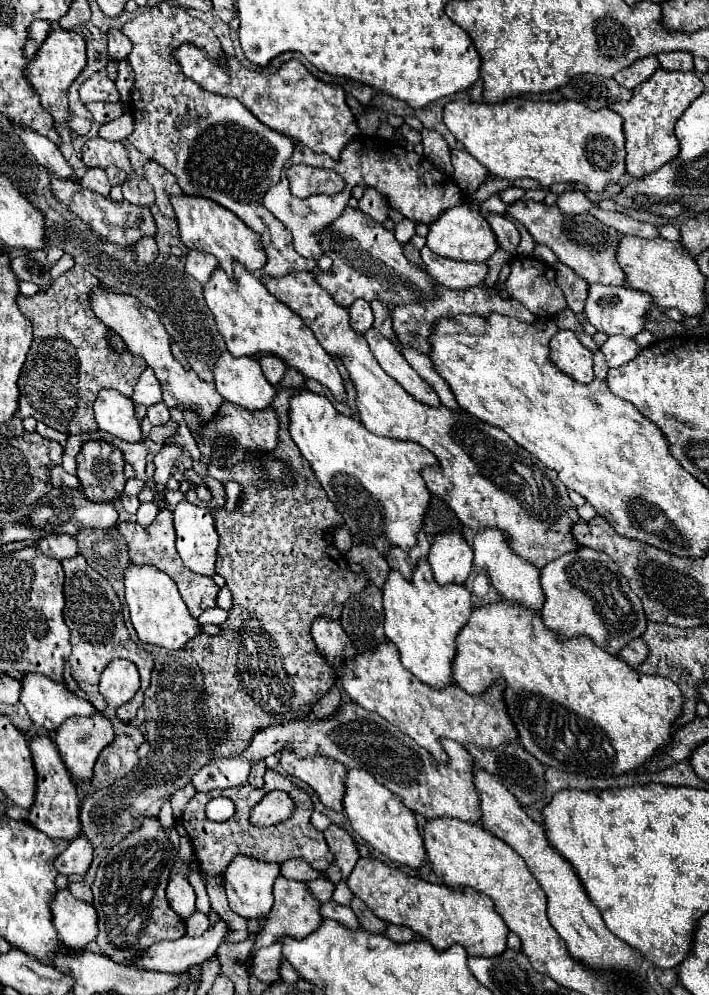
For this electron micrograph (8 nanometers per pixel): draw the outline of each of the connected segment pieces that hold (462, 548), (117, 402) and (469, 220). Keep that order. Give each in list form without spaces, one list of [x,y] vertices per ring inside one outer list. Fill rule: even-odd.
[[[459,533],[439,535],[431,545],[427,561],[439,585],[463,585],[471,573],[473,549]]]
[[[103,389],[93,405],[95,419],[101,431],[113,433],[123,441],[141,441],[141,419],[135,413],[131,397],[115,389]]]
[[[461,203],[457,207],[451,207],[435,223],[431,223],[427,235],[427,247],[441,257],[451,257],[455,261],[477,261],[477,263],[487,261],[497,251],[495,233],[491,231],[485,217],[479,213],[479,207],[473,203]]]

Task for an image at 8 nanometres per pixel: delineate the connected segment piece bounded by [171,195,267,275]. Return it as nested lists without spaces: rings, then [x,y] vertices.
[[[175,195],[171,197],[171,205],[177,213],[179,233],[181,233],[181,241],[185,243],[185,247],[215,255],[219,259],[219,267],[227,275],[233,273],[233,261],[239,261],[251,273],[261,271],[263,265],[267,263],[267,255],[263,251],[259,235],[251,233],[235,213],[227,211],[225,207],[219,207],[219,203],[213,203],[211,199],[205,199],[205,197],[187,197],[187,195],[177,197]]]

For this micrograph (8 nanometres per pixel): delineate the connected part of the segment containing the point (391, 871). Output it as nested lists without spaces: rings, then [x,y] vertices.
[[[361,857],[355,863],[347,885],[379,919],[409,927],[425,941],[431,941],[437,951],[445,951],[451,945],[463,945],[469,957],[495,957],[507,949],[509,927],[495,911],[495,903],[483,893],[433,885],[421,877],[405,875],[375,857]]]

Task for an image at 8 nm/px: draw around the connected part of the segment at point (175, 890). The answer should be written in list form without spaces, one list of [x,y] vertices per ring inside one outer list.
[[[185,873],[171,875],[165,893],[167,893],[167,901],[169,901],[171,909],[181,919],[187,919],[187,917],[191,917],[195,913],[195,891],[189,885]]]

